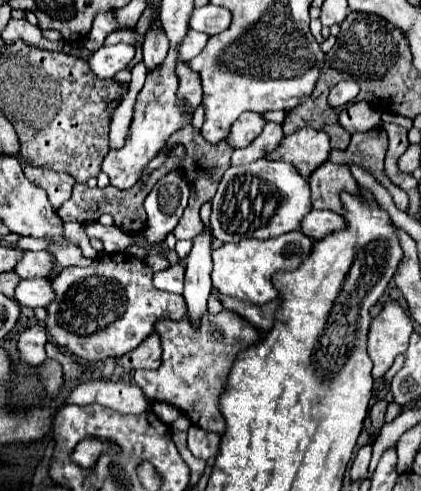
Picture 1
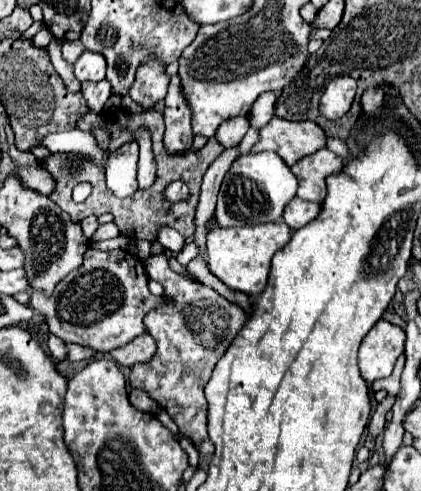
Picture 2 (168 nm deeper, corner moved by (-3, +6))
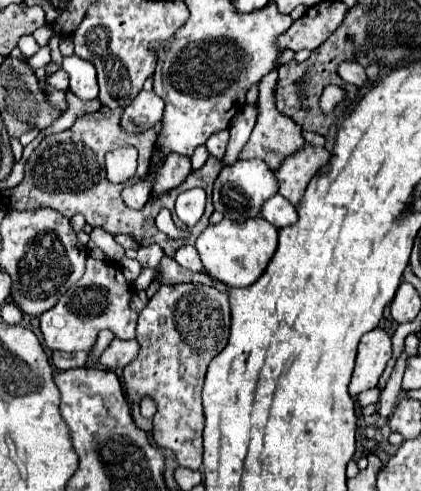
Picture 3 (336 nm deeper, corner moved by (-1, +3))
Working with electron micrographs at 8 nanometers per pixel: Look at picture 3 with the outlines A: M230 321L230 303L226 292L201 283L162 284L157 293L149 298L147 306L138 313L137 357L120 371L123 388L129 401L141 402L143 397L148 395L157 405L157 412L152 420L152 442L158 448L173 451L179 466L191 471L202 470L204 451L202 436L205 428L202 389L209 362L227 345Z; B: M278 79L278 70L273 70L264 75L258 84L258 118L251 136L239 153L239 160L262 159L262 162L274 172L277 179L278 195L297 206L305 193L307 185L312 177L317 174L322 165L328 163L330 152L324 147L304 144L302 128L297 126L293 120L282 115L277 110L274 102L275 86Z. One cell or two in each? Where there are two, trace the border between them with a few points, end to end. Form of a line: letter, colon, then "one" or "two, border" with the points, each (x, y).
A: one
B: two, border (304, 144), (289, 154), (274, 172)

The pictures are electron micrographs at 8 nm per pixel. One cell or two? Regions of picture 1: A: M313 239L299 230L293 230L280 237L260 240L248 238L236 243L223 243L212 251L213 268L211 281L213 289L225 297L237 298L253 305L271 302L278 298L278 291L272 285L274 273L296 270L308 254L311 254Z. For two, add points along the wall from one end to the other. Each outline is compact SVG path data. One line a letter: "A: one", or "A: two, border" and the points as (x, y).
A: one

